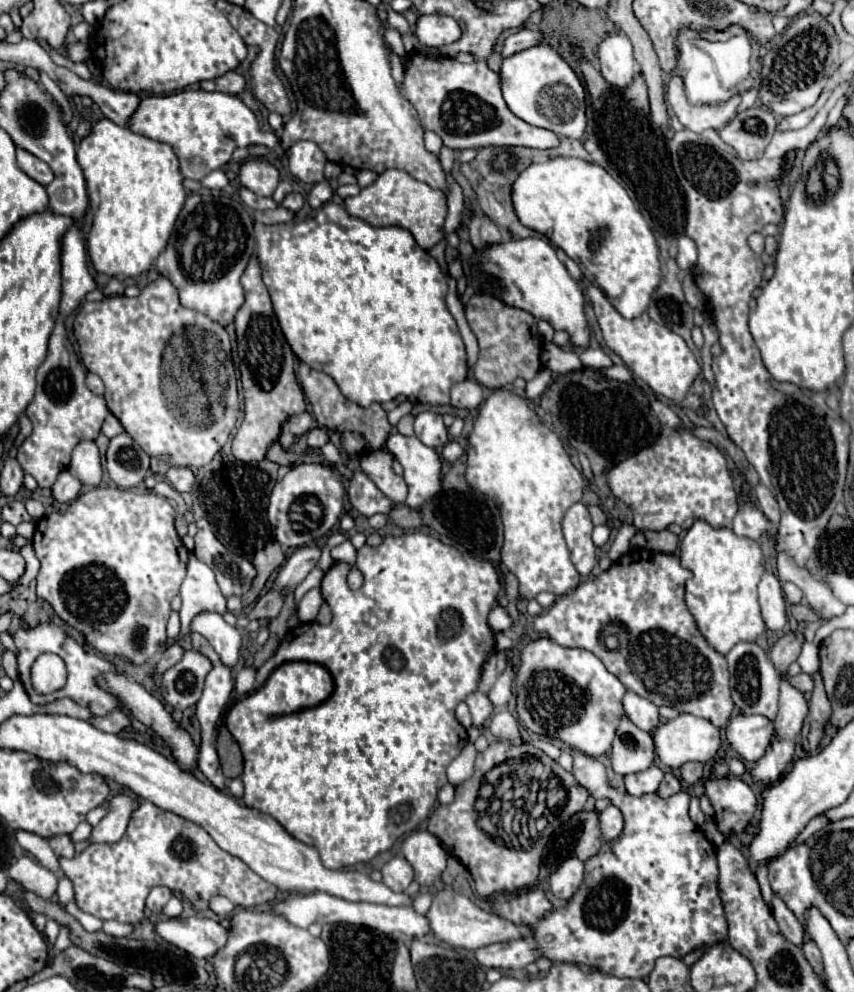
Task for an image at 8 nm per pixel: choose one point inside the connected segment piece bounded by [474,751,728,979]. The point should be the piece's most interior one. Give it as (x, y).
(652, 892)

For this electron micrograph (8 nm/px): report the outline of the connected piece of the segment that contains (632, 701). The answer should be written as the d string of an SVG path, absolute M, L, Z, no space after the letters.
M626 691L622 703L624 703L624 711L630 717L630 721L642 727L644 731L652 733L654 727L660 723L658 707L650 699L644 699L634 691Z

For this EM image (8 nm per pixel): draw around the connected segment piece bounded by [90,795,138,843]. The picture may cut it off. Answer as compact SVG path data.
M126 795L112 797L106 817L92 829L90 843L118 843L126 831L130 811L134 811L134 807L138 807L138 801Z

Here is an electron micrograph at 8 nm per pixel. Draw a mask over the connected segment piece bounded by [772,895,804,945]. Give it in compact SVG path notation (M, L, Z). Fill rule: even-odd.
M778 895L772 897L772 913L774 913L776 923L780 925L782 935L790 943L802 945L804 943L804 927L802 927L802 923L796 919L796 915L786 907L786 903Z

